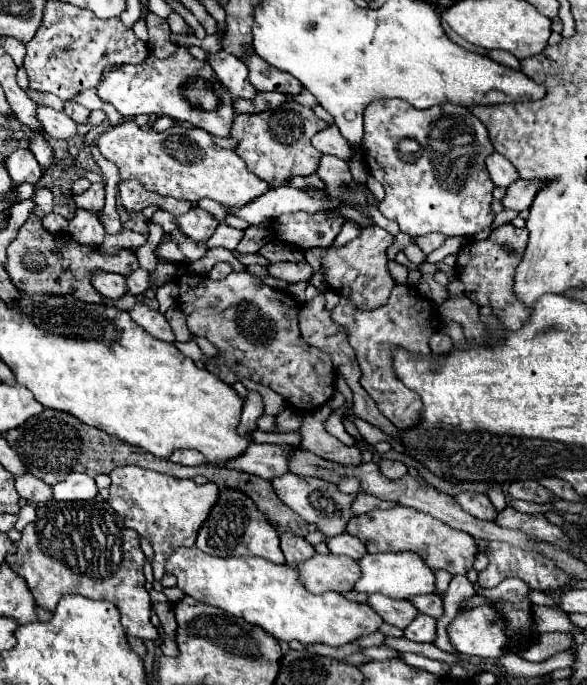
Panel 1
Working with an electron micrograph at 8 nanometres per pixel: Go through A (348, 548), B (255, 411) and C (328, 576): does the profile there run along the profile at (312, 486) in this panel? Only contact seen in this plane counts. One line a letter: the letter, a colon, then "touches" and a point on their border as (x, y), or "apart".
A: touches (336, 535)
B: apart
C: apart

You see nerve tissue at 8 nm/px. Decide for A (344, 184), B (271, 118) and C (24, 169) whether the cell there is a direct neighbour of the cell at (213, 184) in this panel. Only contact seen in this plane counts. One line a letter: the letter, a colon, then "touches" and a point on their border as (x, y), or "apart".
A: apart
B: touches (249, 170)
C: apart

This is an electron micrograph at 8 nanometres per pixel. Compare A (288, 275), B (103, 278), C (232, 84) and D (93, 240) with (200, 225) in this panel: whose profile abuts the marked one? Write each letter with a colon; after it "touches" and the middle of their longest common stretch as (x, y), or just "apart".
A: apart
B: apart
C: apart
D: apart

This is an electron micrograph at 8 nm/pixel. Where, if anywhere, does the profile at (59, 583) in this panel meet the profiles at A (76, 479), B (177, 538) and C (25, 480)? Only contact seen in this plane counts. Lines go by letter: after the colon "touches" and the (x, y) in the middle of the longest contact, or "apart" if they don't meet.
A: touches (73, 500)
B: touches (123, 518)
C: touches (43, 503)

